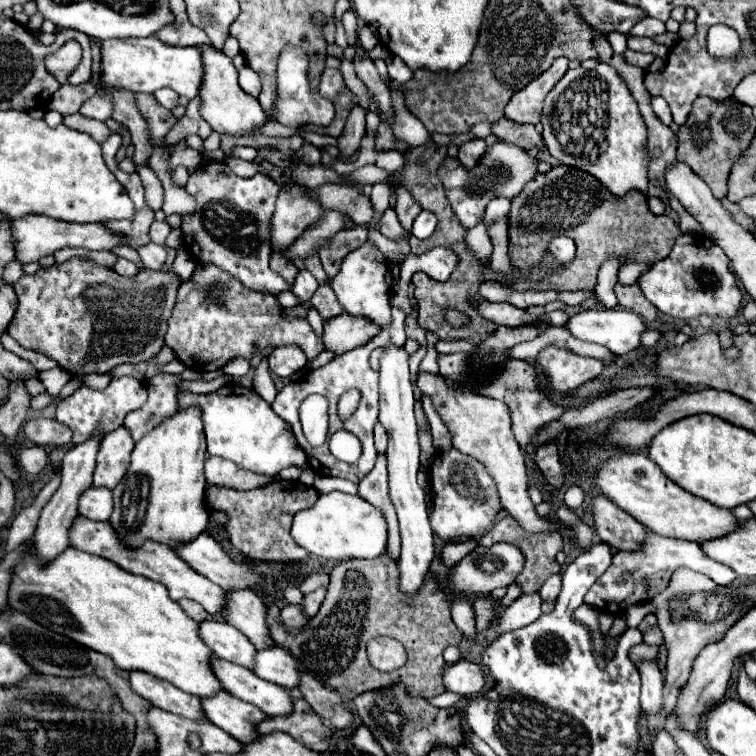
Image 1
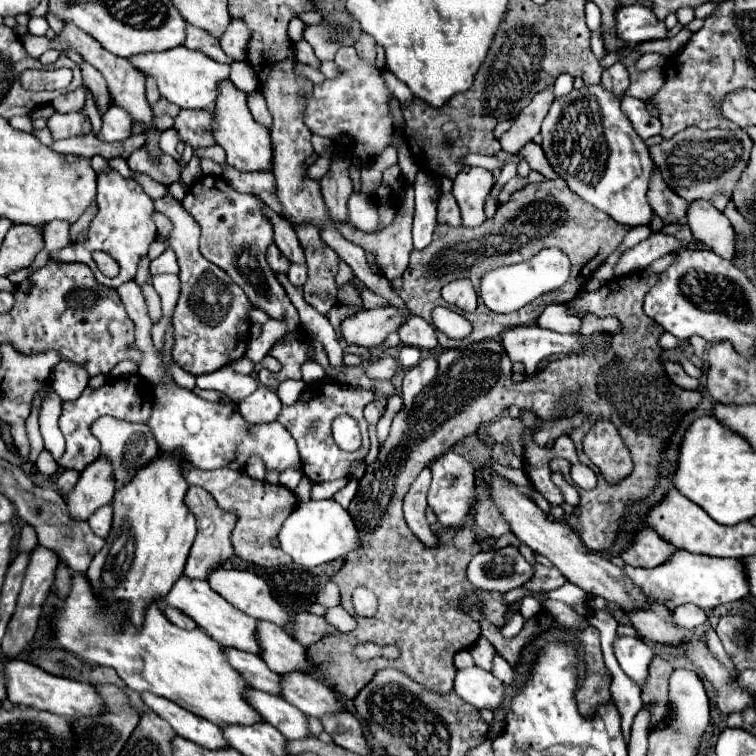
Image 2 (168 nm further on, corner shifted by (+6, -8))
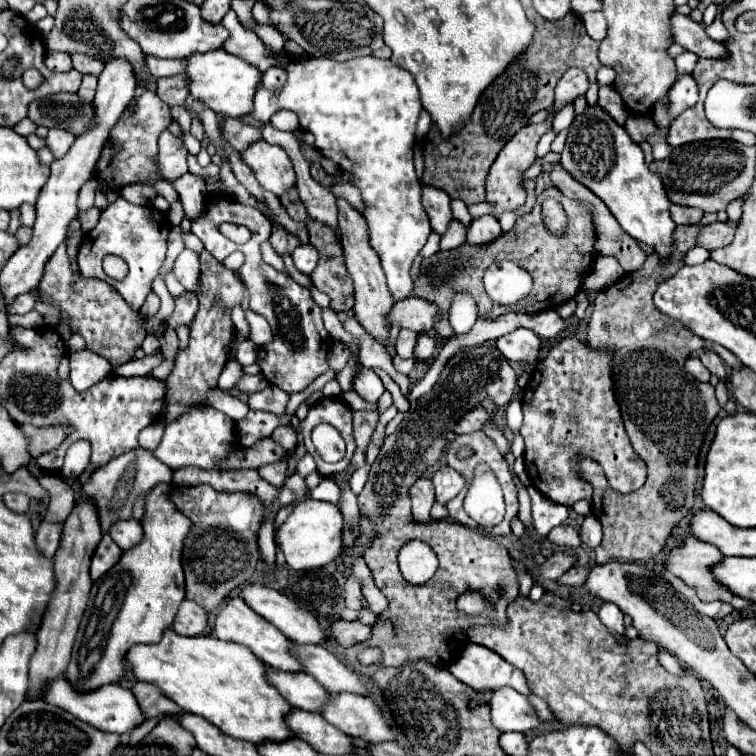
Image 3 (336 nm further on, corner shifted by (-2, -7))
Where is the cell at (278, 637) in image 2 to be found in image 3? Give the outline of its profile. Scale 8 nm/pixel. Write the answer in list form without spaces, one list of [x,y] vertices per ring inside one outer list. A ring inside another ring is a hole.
[[[291,643],[289,653],[303,665],[303,671],[315,677],[329,693],[349,691],[357,695],[369,695],[361,677],[347,669],[337,657],[323,645],[303,645]]]

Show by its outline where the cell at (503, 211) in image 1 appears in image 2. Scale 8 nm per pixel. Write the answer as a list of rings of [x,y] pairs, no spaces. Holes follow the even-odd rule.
[[[519,154],[515,160],[507,162],[507,166],[501,170],[501,174],[499,174],[499,178],[497,178],[497,182],[495,182],[493,190],[491,190],[491,196],[493,196],[495,200],[497,200],[497,196],[499,196],[501,188],[503,188],[503,184],[505,184],[511,176],[515,176],[515,174],[517,174],[517,164],[519,164],[519,160],[523,160],[523,156],[521,156],[521,154]]]

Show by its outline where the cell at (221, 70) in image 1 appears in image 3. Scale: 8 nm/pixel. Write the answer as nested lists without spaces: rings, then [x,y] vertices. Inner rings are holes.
[[[265,139],[251,143],[239,153],[241,159],[251,167],[257,181],[271,193],[283,195],[295,183],[293,163],[287,151],[279,145],[271,145]]]

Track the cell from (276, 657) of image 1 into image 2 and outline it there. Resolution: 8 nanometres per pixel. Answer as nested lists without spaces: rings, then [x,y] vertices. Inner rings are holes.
[[[291,672],[281,678],[281,696],[303,714],[315,718],[345,710],[345,704],[335,696],[331,686],[301,672]]]

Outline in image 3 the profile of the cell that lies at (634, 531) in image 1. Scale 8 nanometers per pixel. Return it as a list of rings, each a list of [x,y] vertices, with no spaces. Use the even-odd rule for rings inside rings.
[[[685,537],[675,541],[669,551],[669,557],[663,561],[663,569],[683,579],[691,589],[697,591],[701,601],[733,601],[733,595],[725,591],[713,577],[709,575],[709,567],[723,559],[723,555],[709,543],[703,543],[695,537]]]

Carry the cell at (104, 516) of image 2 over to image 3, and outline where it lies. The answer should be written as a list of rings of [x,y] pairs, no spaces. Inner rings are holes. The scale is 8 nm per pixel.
[[[119,519],[109,527],[109,535],[121,549],[129,549],[131,545],[137,545],[141,541],[141,525],[131,519]]]

